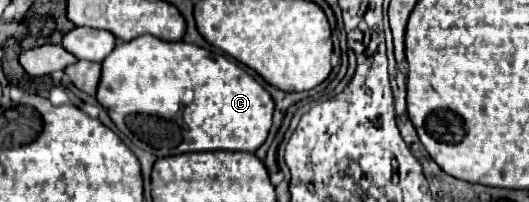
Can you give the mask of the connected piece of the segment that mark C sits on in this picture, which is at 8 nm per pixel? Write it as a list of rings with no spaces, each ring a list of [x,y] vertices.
[[[139,36],[131,42],[119,42],[113,48],[113,52],[101,62],[97,100],[125,138],[141,150],[147,146],[157,158],[203,150],[255,152],[269,134],[275,106],[267,90],[225,56],[215,58],[211,52],[195,44],[165,42],[155,36]]]

